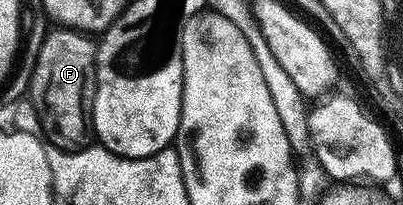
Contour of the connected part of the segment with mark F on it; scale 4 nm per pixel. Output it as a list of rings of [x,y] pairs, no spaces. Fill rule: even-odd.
[[[58,29],[58,34],[49,34],[37,50],[33,71],[29,74],[27,98],[37,110],[42,132],[46,140],[63,150],[82,150],[91,142],[93,120],[93,93],[97,91],[97,48],[88,33],[79,30]]]

